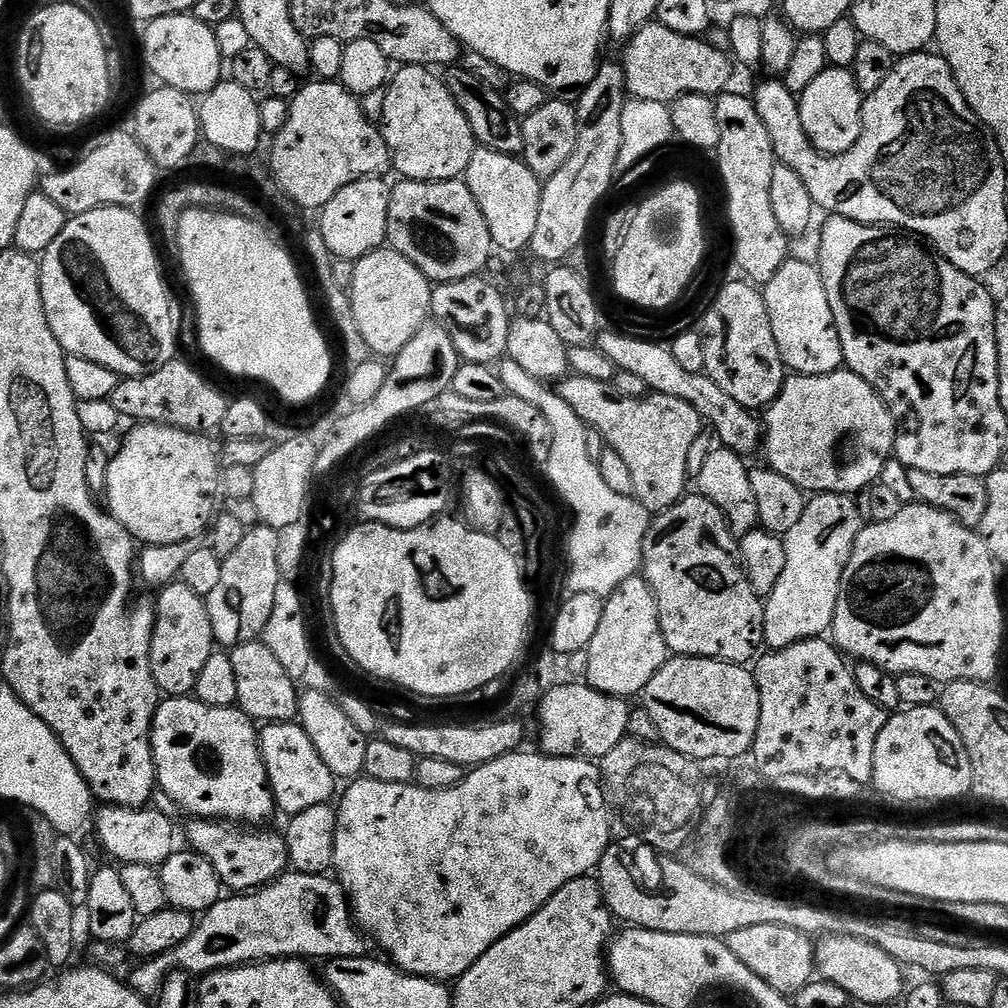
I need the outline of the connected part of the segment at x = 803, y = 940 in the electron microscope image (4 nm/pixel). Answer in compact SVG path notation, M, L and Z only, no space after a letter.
M746 926L746 930L734 930L726 938L730 950L734 950L738 962L742 966L750 966L766 986L778 990L782 995L789 998L795 997L796 993L812 983L814 969L816 967L816 953L814 944L805 933L787 928L786 926Z

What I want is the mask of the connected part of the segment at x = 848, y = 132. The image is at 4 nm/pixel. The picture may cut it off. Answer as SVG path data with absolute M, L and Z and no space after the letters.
M825 68L798 96L800 125L808 136L808 143L817 153L826 156L842 154L850 150L854 142L858 142L858 134L862 130L863 109L864 96L858 90L848 68Z

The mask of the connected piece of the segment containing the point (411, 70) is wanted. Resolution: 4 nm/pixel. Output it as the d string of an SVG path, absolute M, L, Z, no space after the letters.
M409 64L397 72L400 73L391 77L386 88L386 110L382 121L384 141L392 155L392 168L409 180L454 180L463 177L478 147L470 122L466 122L466 114L458 110L458 102L454 102L450 90L439 75L436 77L433 69Z

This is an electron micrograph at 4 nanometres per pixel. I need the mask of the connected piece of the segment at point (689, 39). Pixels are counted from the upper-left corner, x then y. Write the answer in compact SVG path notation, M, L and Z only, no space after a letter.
M653 22L642 25L633 34L632 39L623 45L623 48L624 86L627 95L631 99L658 102L671 106L675 104L678 98L689 96L690 94L715 98L731 85L728 83L732 80L733 61L730 59L727 51L717 48L714 43L709 42L707 39L678 34L666 27L665 24Z

